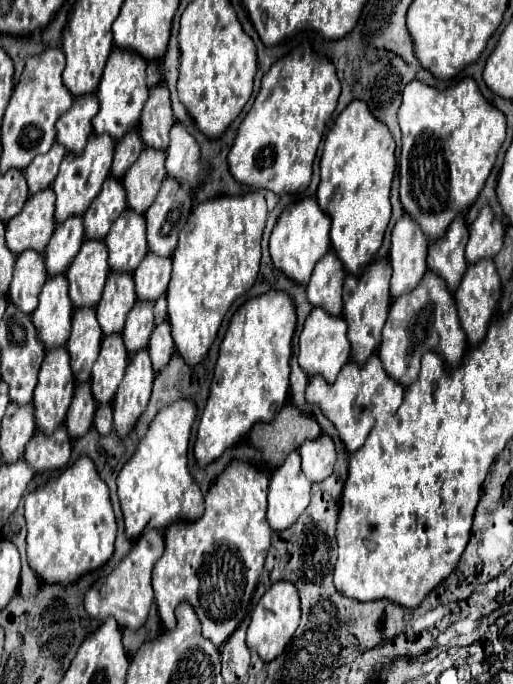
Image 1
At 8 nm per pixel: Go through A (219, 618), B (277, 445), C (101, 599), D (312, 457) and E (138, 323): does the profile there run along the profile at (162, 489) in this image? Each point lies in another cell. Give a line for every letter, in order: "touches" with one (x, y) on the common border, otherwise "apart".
A: touches (190, 521)
B: apart
C: touches (146, 530)
D: apart
E: apart

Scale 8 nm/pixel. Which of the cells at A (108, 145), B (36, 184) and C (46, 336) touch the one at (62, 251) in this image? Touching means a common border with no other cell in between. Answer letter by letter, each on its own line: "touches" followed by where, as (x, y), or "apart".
A: touches (69, 217)
B: apart
C: touches (57, 275)

